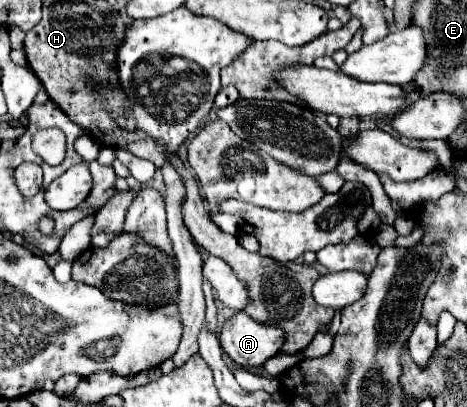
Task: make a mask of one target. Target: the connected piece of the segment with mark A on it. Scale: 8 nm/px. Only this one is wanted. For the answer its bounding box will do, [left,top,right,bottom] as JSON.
[219,311,283,367]

